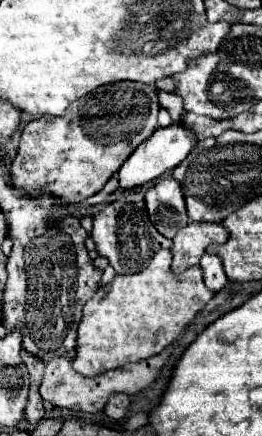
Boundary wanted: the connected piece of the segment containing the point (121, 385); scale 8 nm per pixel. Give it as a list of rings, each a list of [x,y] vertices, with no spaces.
[[[165,348],[163,354],[151,356],[147,360],[141,360],[137,364],[125,364],[123,368],[117,370],[107,370],[99,376],[93,378],[85,378],[81,374],[77,374],[71,368],[71,362],[67,358],[51,358],[49,362],[45,362],[45,372],[43,372],[43,380],[39,386],[39,394],[45,402],[59,406],[59,408],[69,408],[69,410],[83,410],[83,412],[99,412],[103,410],[107,398],[113,392],[125,392],[125,394],[135,394],[139,390],[143,390],[145,386],[153,384],[155,378],[159,376],[161,366],[165,364],[165,360],[169,358],[171,348]]]

